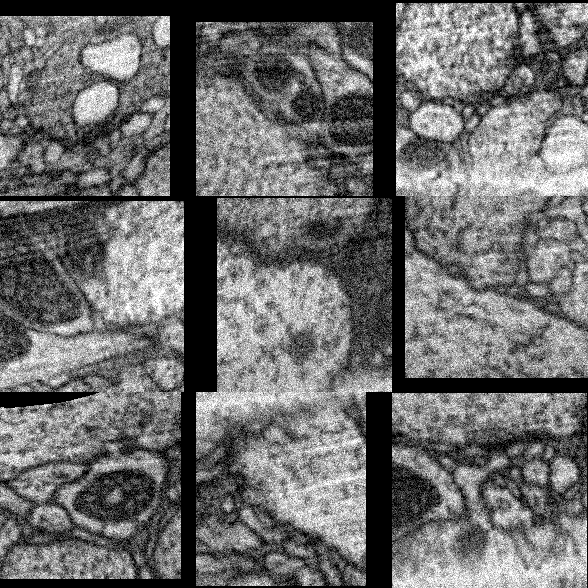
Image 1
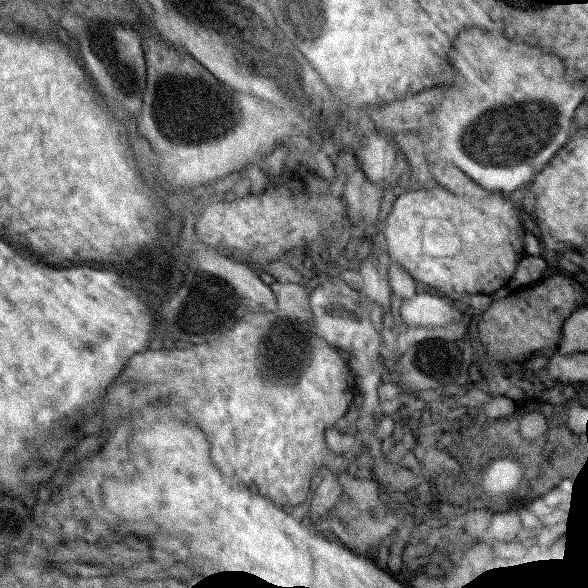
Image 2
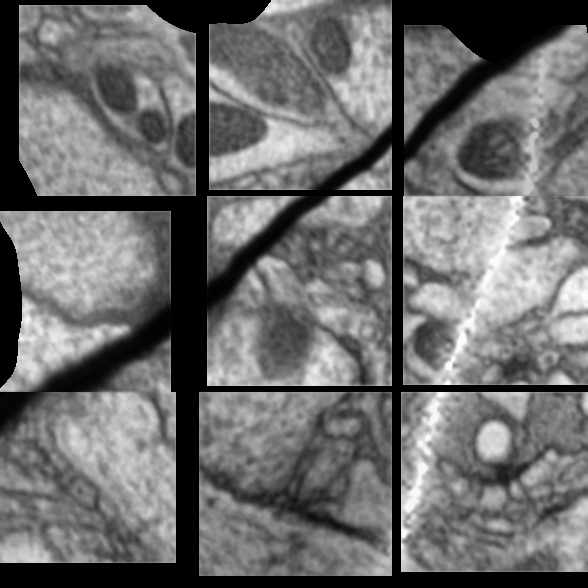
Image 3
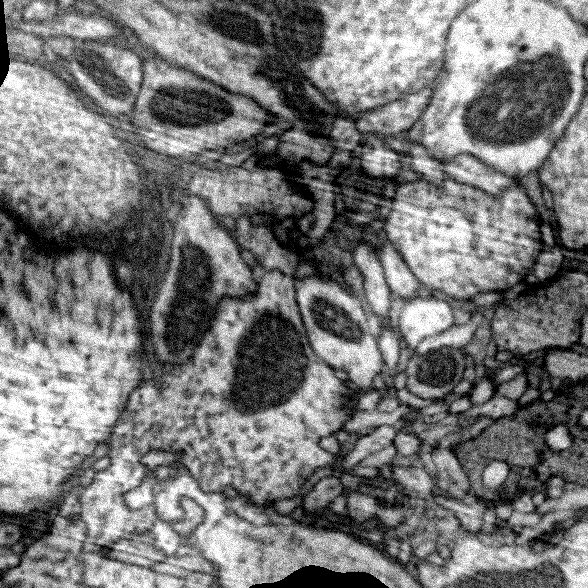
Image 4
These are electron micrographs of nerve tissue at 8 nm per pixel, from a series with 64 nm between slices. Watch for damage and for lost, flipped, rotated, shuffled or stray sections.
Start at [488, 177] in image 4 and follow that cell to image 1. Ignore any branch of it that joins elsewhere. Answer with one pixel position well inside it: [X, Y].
[49, 517]

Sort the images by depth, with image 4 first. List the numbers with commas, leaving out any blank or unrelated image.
4, 2, 3, 1

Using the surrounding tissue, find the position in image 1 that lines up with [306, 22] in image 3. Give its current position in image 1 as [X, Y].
[56, 221]

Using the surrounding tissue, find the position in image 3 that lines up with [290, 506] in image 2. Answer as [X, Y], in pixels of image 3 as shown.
[266, 497]

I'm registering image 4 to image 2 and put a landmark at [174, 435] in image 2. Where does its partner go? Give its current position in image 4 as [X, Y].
[163, 454]

